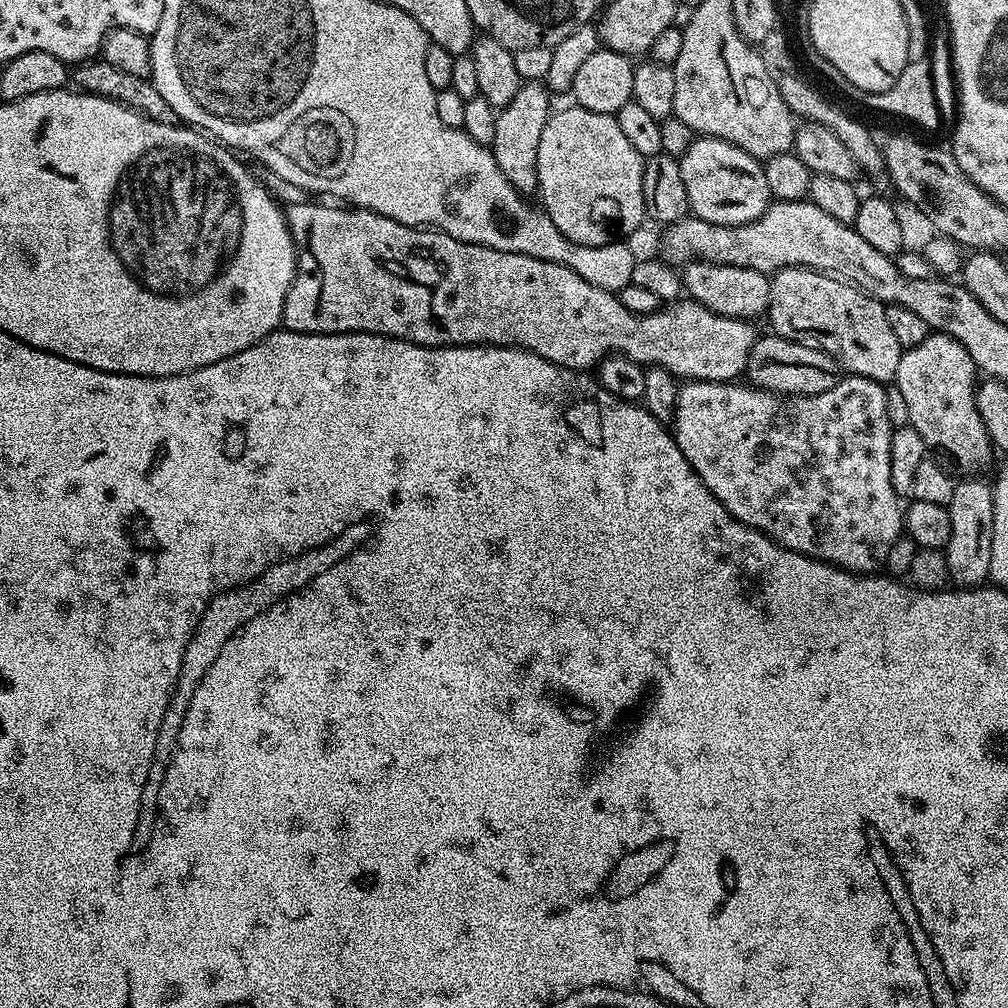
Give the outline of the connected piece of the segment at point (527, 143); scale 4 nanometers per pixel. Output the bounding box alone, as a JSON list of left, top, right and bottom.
[490,82,550,194]

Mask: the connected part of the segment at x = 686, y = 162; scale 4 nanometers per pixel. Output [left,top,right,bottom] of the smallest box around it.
[679,136,770,228]

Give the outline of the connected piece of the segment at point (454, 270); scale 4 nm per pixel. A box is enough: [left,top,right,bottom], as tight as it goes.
[282,202,758,382]

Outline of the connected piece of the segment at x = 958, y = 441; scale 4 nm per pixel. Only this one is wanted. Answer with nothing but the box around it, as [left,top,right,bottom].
[894,331,994,474]

